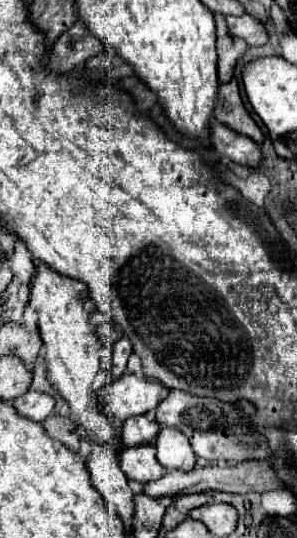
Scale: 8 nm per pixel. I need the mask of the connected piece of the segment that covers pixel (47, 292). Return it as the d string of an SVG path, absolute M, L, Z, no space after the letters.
M41 263L37 265L37 275L33 277L29 289L29 305L37 313L39 337L43 341L43 363L47 369L49 383L67 401L71 415L75 415L77 423L83 427L83 437L89 443L109 443L119 453L119 427L107 421L97 403L97 391L109 381L111 357L109 347L105 351L105 345L99 343L99 337L95 335L95 325L89 323L91 311L89 301L85 297L85 285L75 279L67 279L59 273L51 273L51 269Z

